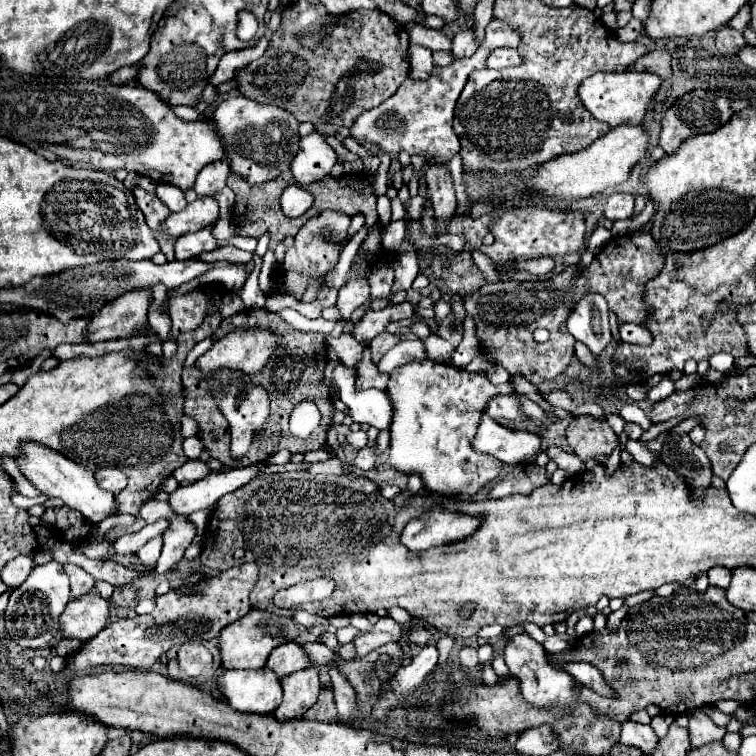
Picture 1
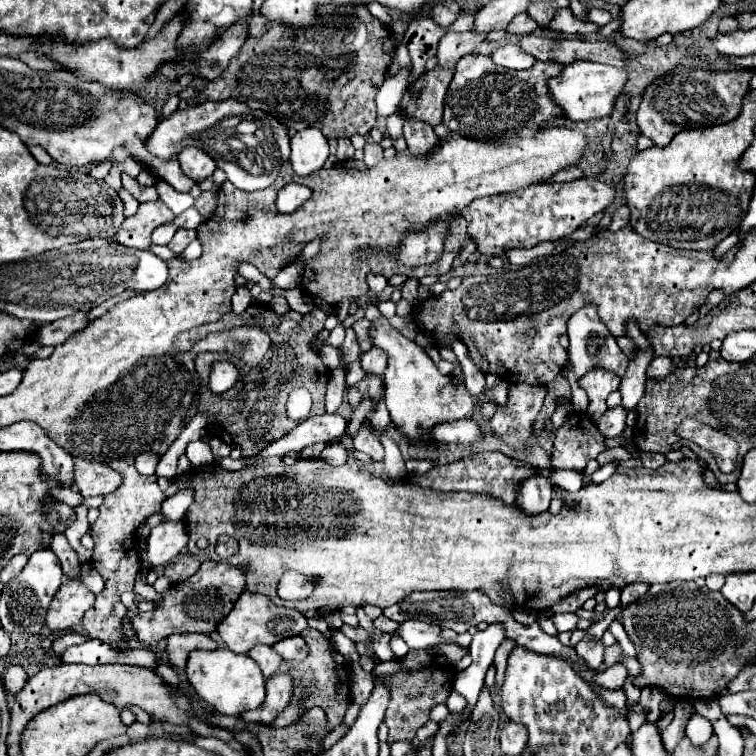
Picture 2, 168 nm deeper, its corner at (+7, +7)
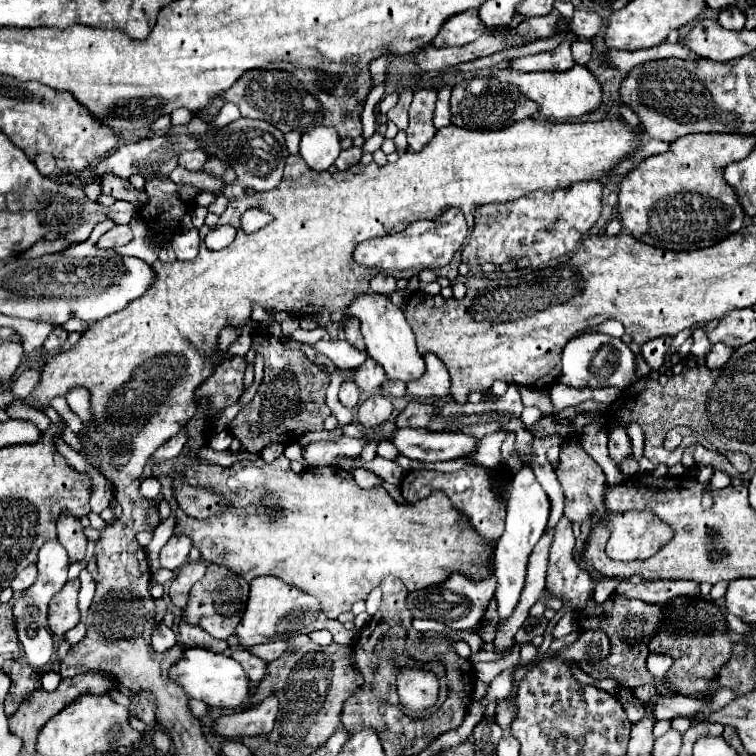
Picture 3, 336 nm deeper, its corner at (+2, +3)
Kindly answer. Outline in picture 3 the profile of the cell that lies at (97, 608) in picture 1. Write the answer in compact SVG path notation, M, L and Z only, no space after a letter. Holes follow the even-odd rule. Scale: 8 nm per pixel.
M68 581L58 595L48 605L48 627L54 635L62 637L66 631L78 625L80 611L78 611L78 589L80 581Z

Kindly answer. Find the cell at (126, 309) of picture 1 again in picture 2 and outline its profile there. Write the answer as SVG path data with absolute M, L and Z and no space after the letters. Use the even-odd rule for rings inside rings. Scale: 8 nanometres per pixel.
M79 311L79 313L73 313L69 317L63 317L59 321L53 321L49 325L41 327L37 331L35 339L39 341L39 345L61 345L73 333L85 329L87 323L89 323L89 313L87 311Z

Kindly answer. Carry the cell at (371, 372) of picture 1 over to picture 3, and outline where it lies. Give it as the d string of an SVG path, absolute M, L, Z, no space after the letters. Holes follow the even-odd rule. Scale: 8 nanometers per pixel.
M376 393L366 397L360 405L358 405L358 423L364 429L376 429L380 427L384 421L390 419L392 413L392 403L388 397Z

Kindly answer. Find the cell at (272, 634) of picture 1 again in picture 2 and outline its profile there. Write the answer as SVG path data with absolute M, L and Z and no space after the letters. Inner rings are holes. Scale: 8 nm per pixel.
M243 591L241 597L237 599L235 607L231 609L231 613L217 625L217 633L219 633L219 637L227 649L231 649L233 653L247 655L259 643L275 645L281 639L299 635L305 629L305 625L307 625L307 619L297 609L277 607L265 595Z

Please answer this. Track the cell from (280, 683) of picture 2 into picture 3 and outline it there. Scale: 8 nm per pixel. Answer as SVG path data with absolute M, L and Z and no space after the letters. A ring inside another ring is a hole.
M272 695L248 711L218 717L212 725L212 733L218 735L220 739L266 735L274 727L276 715L278 715L278 699L274 699Z

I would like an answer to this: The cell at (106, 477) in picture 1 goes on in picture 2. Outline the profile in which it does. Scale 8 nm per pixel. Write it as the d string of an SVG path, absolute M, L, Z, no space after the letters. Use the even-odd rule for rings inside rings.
M75 459L75 479L83 497L109 495L121 485L121 475L117 475L117 471L111 467L81 459Z

